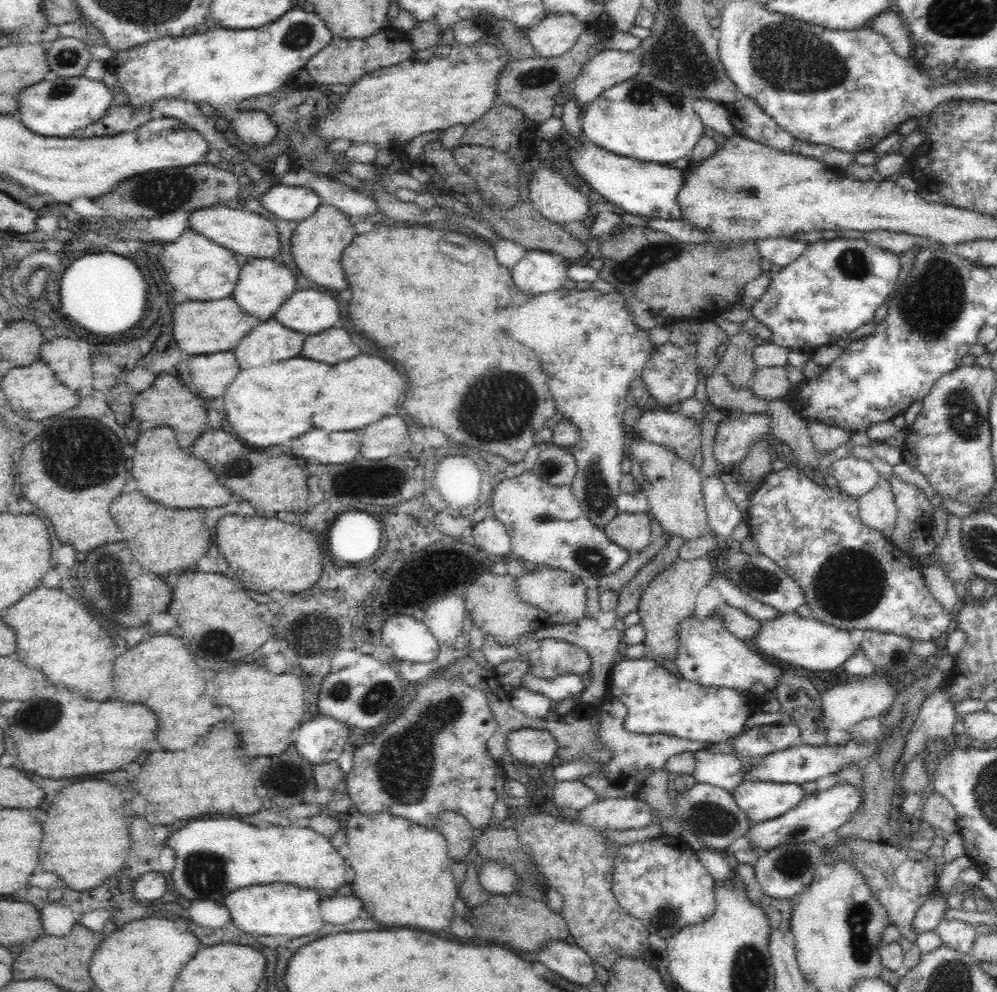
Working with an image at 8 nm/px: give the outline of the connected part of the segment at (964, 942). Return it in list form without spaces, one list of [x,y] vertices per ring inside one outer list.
[[[943,918],[933,932],[940,936],[944,945],[961,954],[970,954],[978,938],[973,924],[956,919]]]

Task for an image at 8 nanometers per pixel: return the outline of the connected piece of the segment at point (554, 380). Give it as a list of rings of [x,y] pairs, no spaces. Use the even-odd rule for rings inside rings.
[[[562,286],[552,292],[531,296],[514,312],[510,330],[518,342],[530,346],[538,354],[542,370],[546,372],[555,412],[581,430],[581,439],[572,451],[576,458],[576,475],[569,486],[582,512],[595,526],[606,530],[618,512],[616,500],[623,476],[621,463],[626,456],[622,418],[628,406],[628,386],[632,380],[642,378],[644,365],[656,346],[650,343],[649,331],[634,324],[626,301],[618,292],[604,294],[593,288],[579,290]]]

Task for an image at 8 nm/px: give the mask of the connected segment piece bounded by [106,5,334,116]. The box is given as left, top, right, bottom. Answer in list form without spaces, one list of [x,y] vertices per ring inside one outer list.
[[[300,5],[260,28],[227,29],[217,26],[202,34],[190,31],[186,36],[158,38],[120,50],[116,58],[106,61],[106,64],[109,72],[116,74],[121,90],[128,93],[128,104],[131,106],[150,107],[159,98],[178,97],[196,104],[205,102],[213,106],[218,114],[230,116],[232,110],[239,109],[240,103],[252,97],[268,95],[290,84],[296,71],[303,68],[314,54],[331,44],[333,38],[326,23],[315,12],[306,12]]]

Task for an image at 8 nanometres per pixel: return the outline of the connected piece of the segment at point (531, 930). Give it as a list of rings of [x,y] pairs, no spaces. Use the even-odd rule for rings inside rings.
[[[517,893],[510,896],[494,894],[482,904],[471,907],[466,918],[476,928],[478,938],[490,940],[494,944],[508,943],[508,946],[525,952],[537,953],[538,949],[547,942],[565,940],[570,935],[568,925],[561,913],[550,909],[540,897],[526,894]]]

